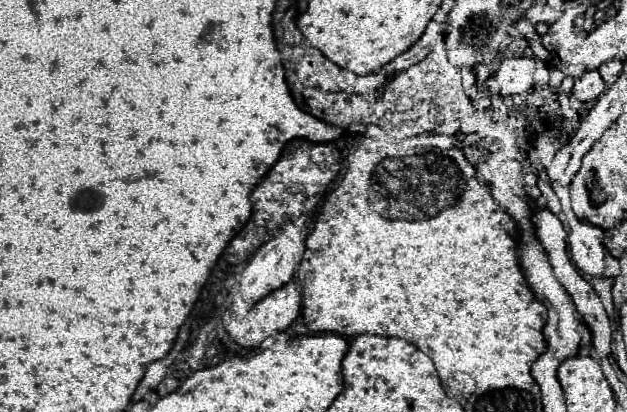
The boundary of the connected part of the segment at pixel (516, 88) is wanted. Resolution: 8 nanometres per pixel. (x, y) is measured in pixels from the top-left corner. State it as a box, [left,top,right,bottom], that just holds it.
[494,57,538,95]

